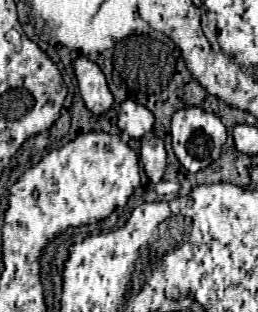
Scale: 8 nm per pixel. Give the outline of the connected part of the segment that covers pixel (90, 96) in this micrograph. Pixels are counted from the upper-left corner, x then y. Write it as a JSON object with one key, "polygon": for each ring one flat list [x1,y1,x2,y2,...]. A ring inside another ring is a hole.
{"polygon":[[79,56,73,62,73,70,75,70,75,76,77,76,79,92,81,92,85,106,93,114,107,112,113,104,113,96,107,88,107,80,105,80,103,72,99,70,99,66,95,62,91,62,89,58]]}

